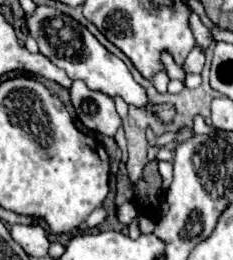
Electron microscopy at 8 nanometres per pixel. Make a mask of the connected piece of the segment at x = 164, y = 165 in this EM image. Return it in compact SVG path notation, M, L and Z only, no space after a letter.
M159 162L159 174L163 178L163 192L167 192L171 180L173 180L173 164L171 162Z

